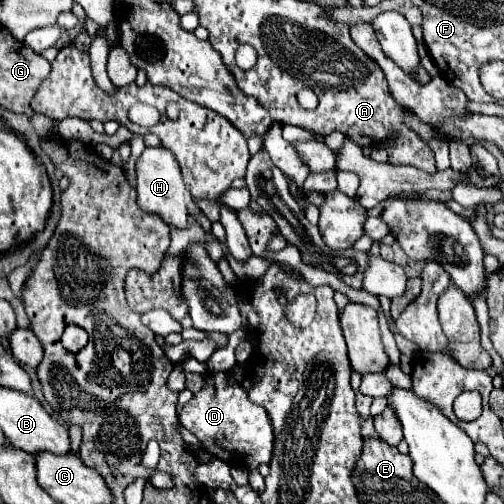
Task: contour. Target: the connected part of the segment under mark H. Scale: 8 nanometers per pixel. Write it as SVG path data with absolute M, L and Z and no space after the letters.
M146 148L136 162L136 176L138 176L138 186L136 186L138 206L148 214L160 216L166 224L174 228L186 228L188 208L186 208L184 182L182 182L178 162L172 158L172 152L164 148Z

